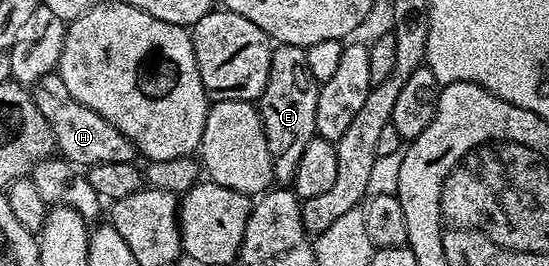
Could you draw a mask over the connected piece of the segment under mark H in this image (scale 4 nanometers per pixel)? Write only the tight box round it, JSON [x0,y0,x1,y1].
[30,71,137,166]

